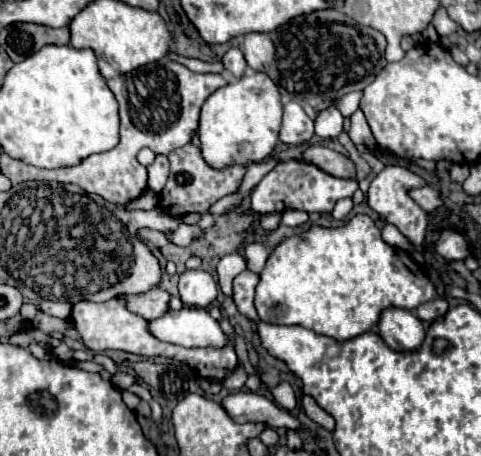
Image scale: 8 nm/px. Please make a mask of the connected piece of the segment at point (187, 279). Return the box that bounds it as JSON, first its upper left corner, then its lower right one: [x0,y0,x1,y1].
[180,269,218,309]

